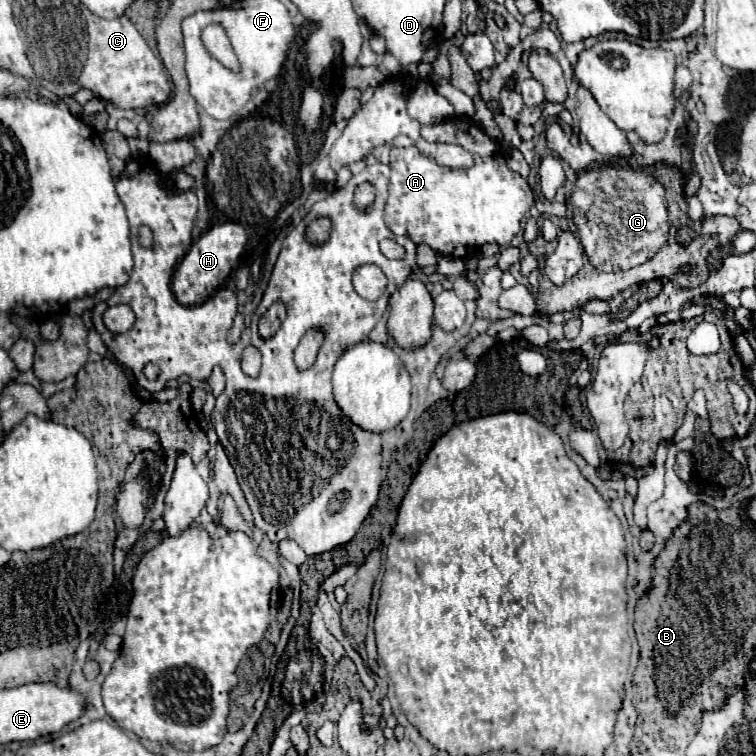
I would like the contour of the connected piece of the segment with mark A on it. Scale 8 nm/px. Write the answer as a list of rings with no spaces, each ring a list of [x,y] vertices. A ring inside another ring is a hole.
[[[448,118],[438,124],[430,124],[422,128],[422,138],[428,142],[452,142],[468,148],[474,156],[474,166],[468,170],[450,170],[434,164],[426,156],[418,152],[418,148],[392,148],[390,150],[390,196],[386,202],[386,226],[396,236],[410,236],[416,244],[426,244],[434,252],[452,256],[452,258],[468,258],[472,250],[494,242],[498,246],[510,244],[510,240],[522,230],[522,220],[534,206],[534,192],[528,180],[514,172],[508,162],[506,154],[502,152],[500,144],[486,136],[486,132],[468,118]]]

